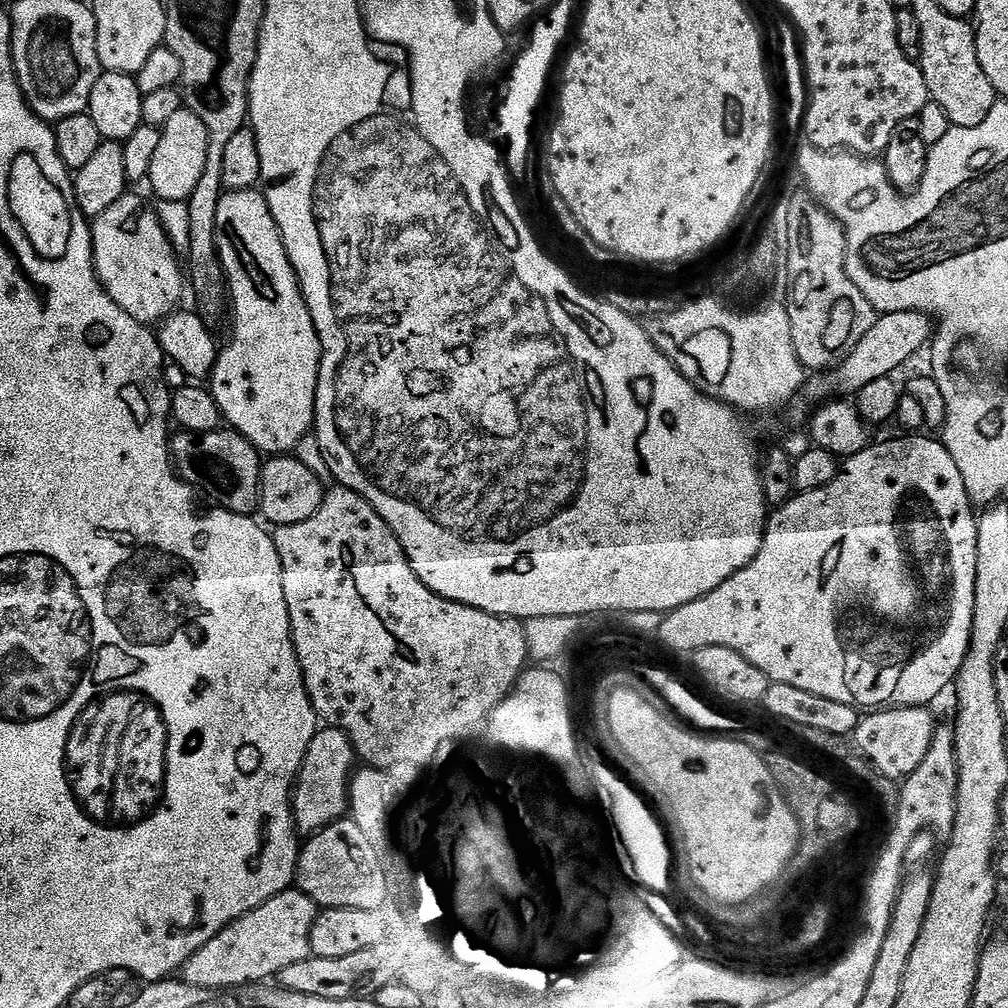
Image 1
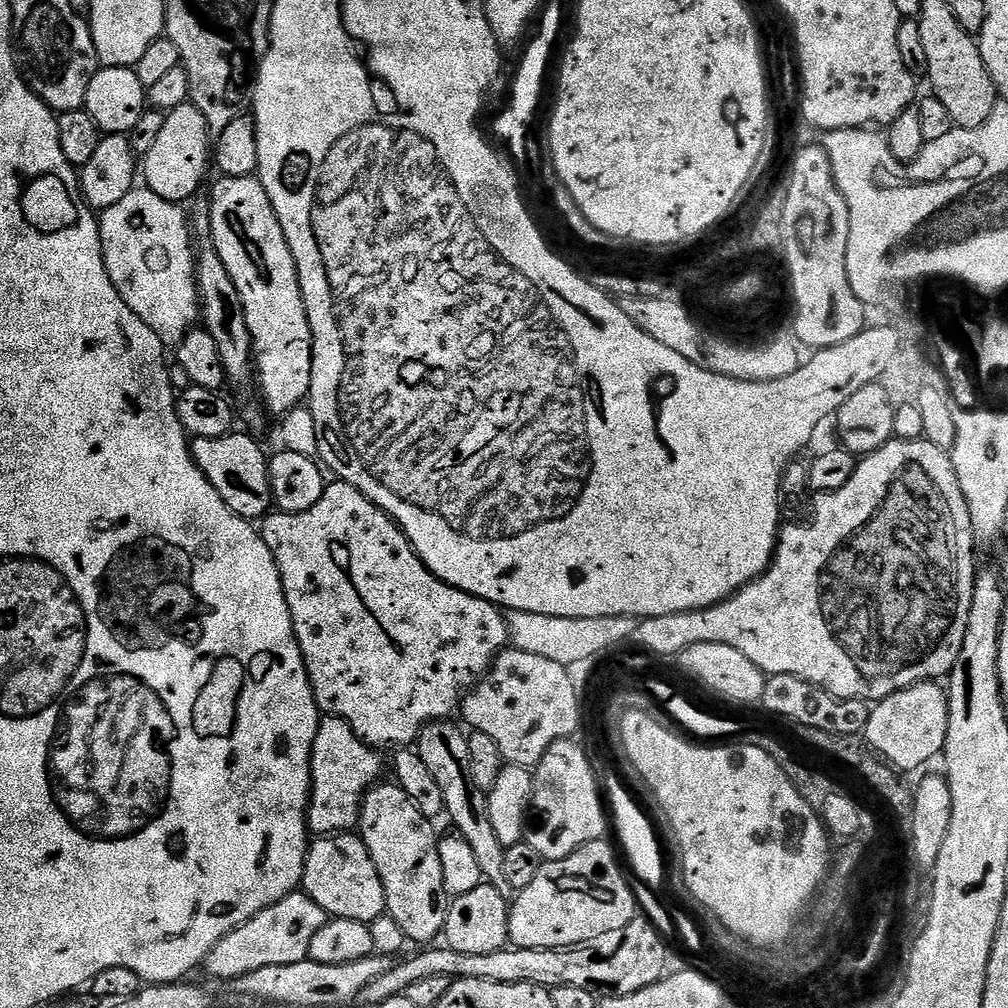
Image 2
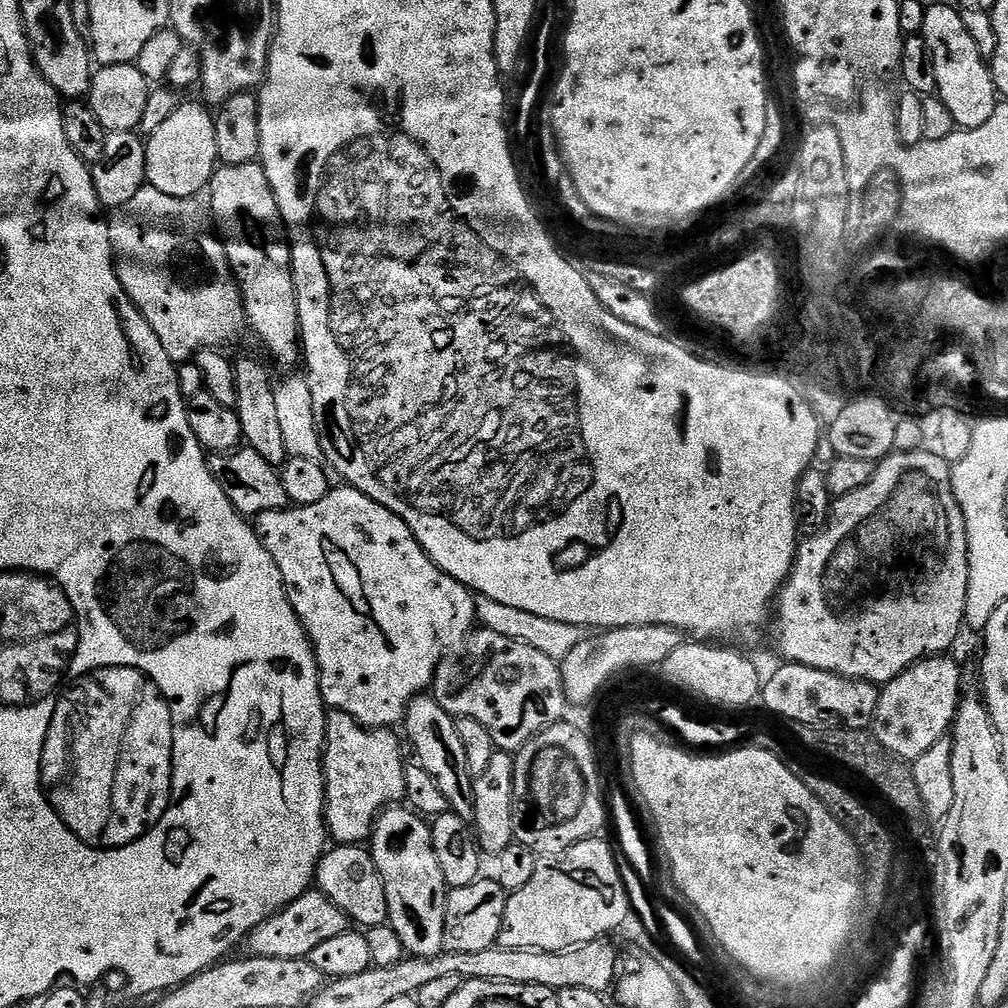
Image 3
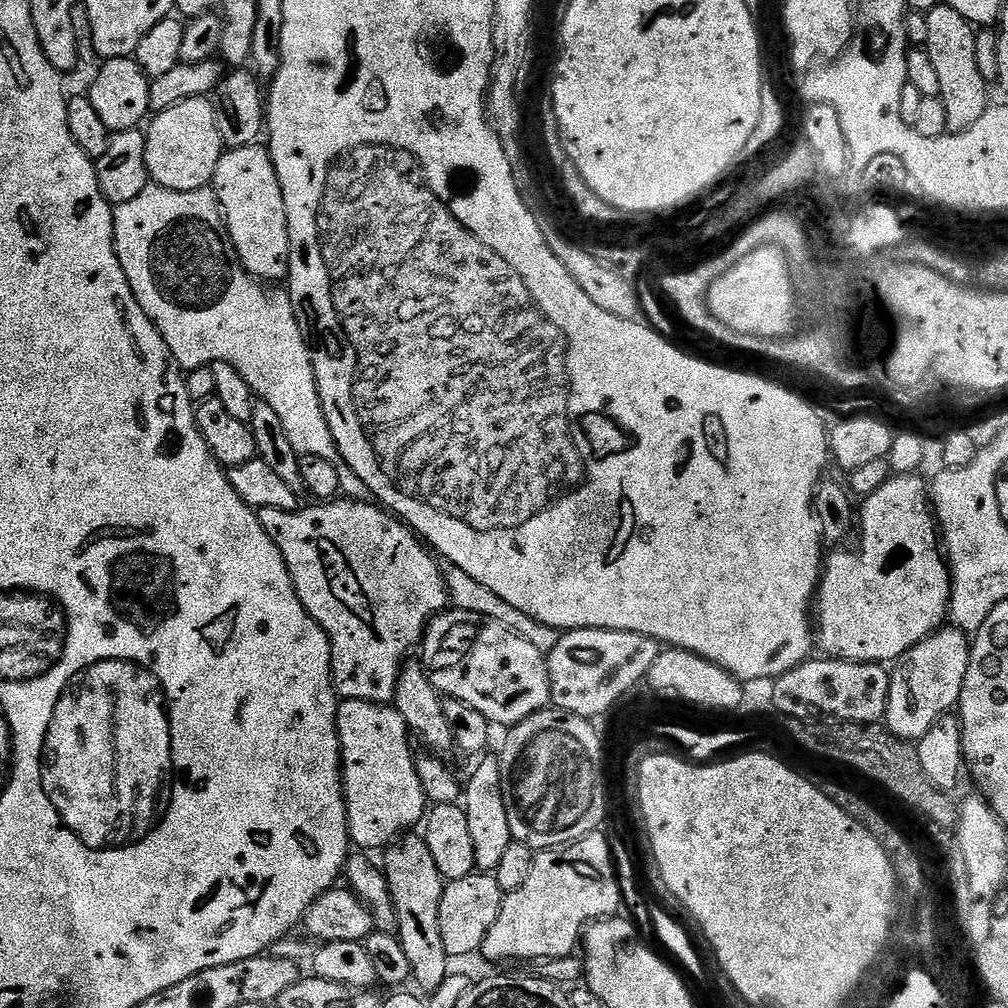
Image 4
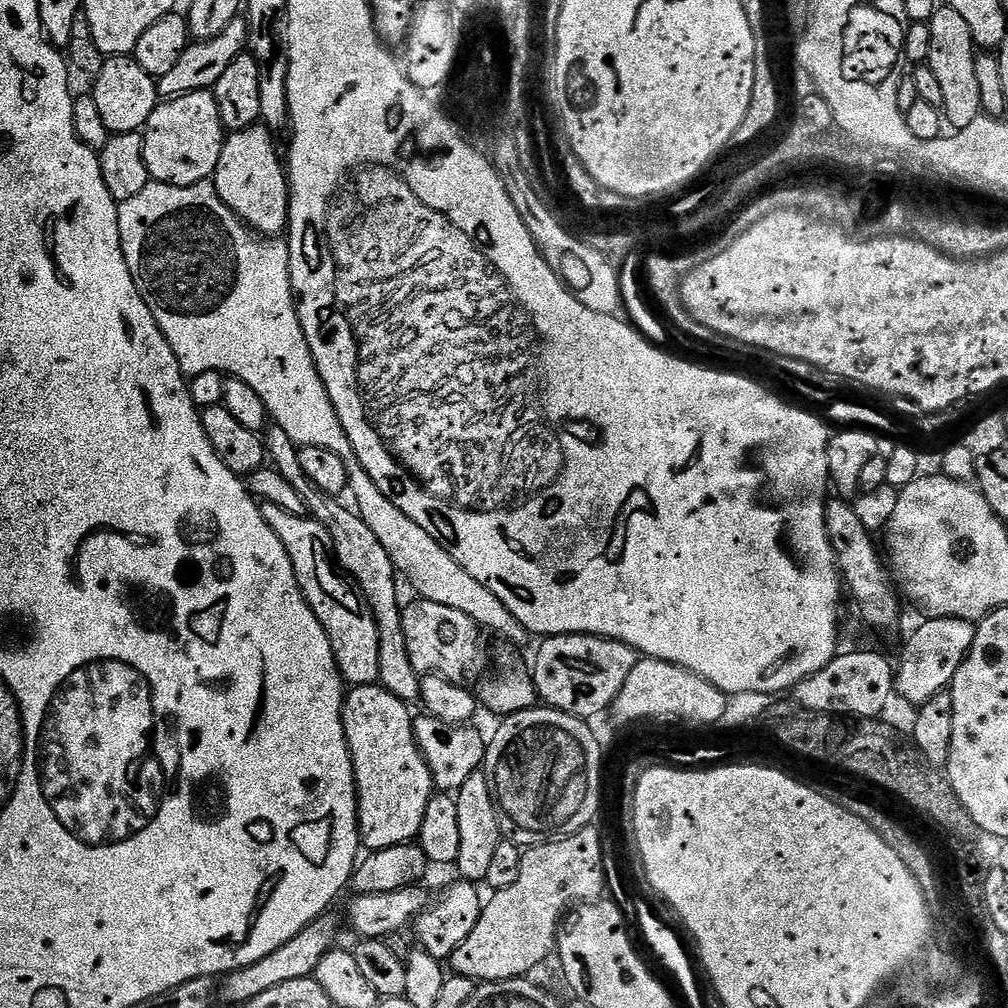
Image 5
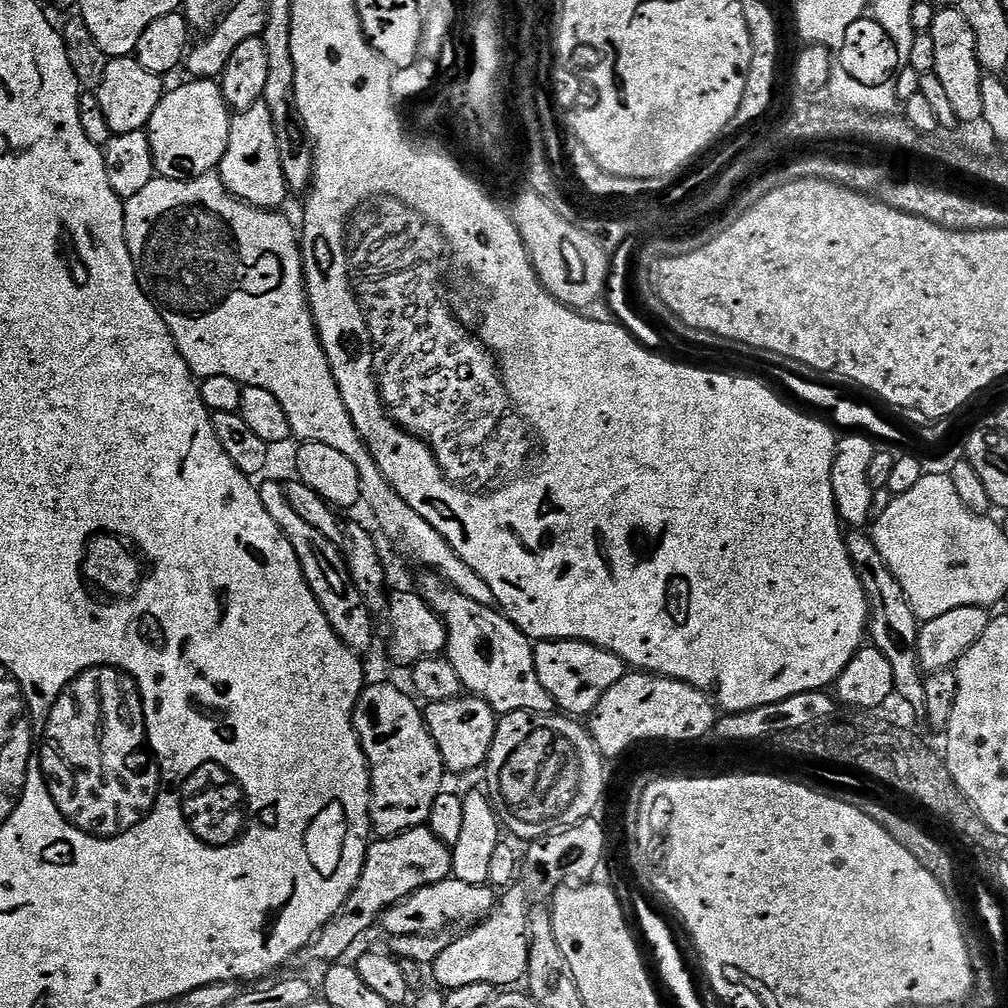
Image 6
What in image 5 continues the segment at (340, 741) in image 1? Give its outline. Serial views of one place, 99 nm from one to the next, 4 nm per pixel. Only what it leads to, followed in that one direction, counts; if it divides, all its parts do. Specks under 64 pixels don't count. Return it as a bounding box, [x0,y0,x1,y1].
[344,683,434,850]

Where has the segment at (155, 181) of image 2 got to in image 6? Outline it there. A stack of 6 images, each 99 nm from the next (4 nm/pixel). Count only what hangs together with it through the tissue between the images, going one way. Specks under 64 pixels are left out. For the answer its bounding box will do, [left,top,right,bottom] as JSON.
[147,80,233,180]

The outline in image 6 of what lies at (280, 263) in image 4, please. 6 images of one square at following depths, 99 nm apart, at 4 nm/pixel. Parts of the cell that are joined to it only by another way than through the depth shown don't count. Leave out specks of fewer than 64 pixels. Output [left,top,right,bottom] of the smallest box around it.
[218,102,290,210]

